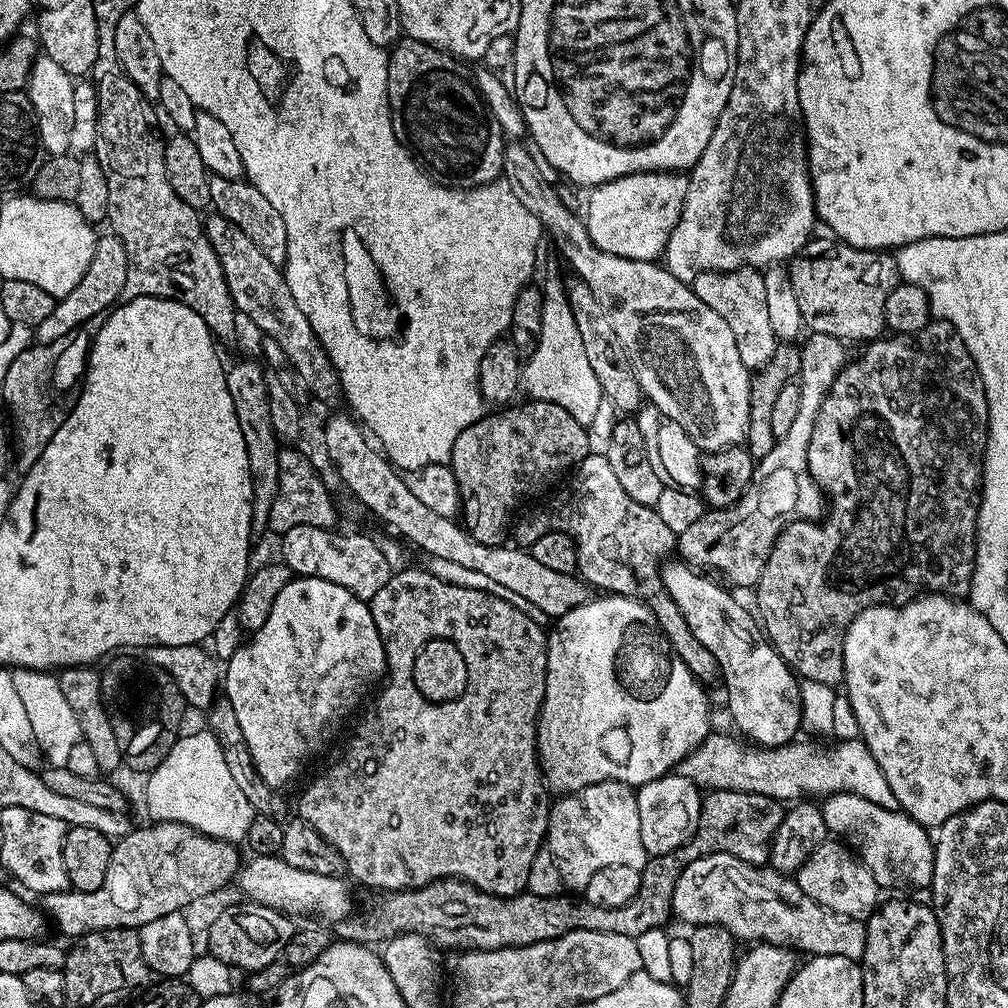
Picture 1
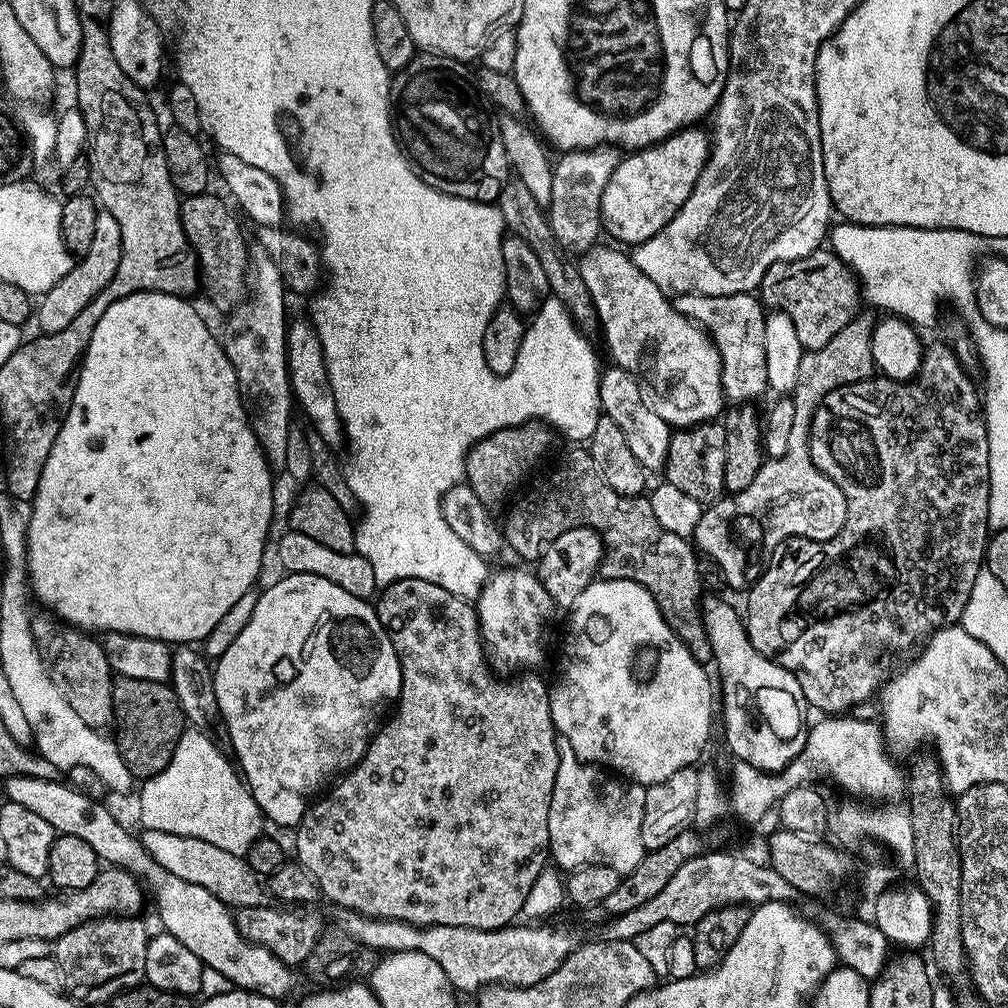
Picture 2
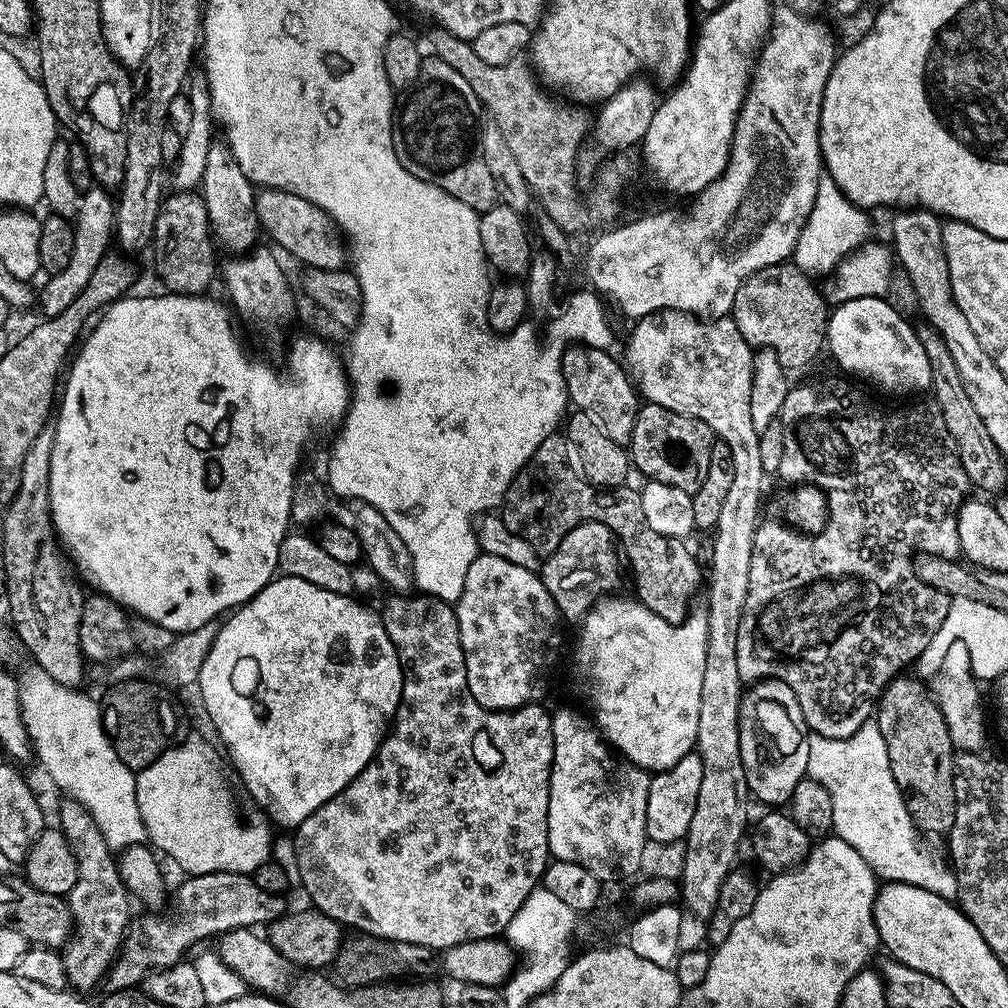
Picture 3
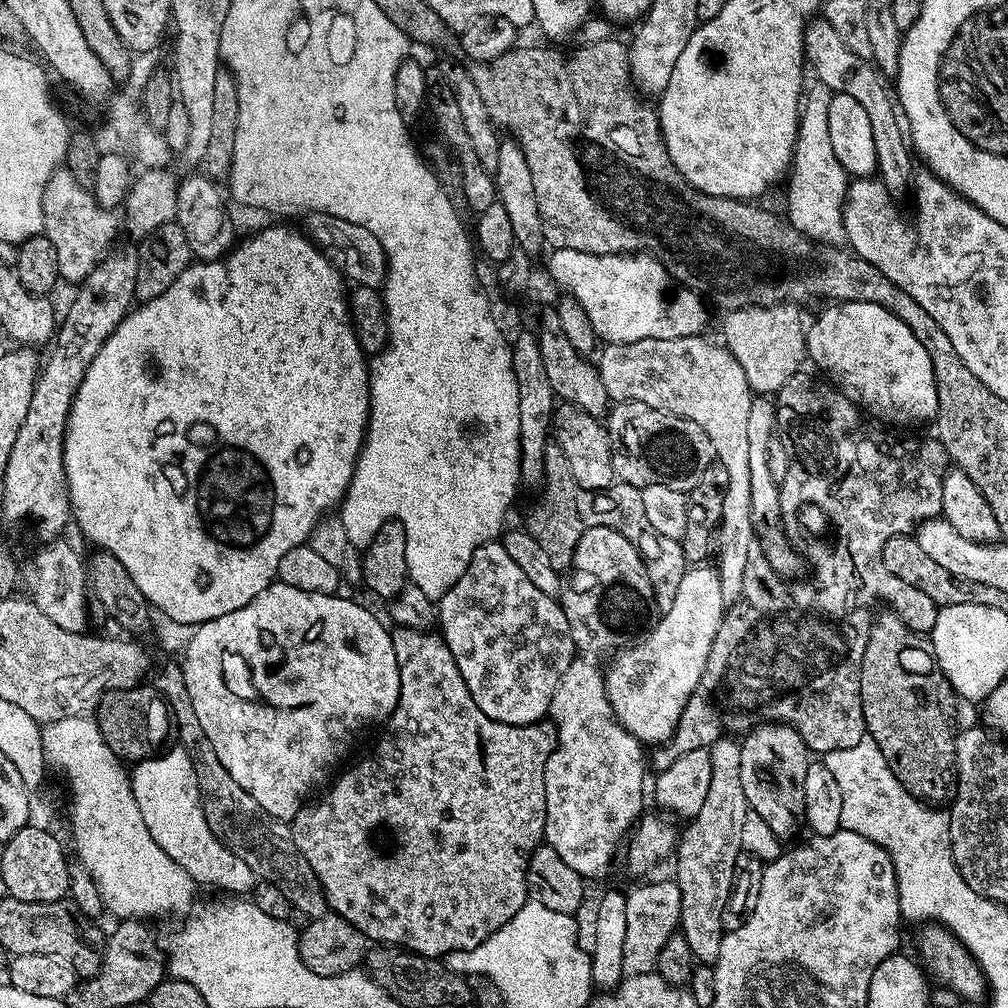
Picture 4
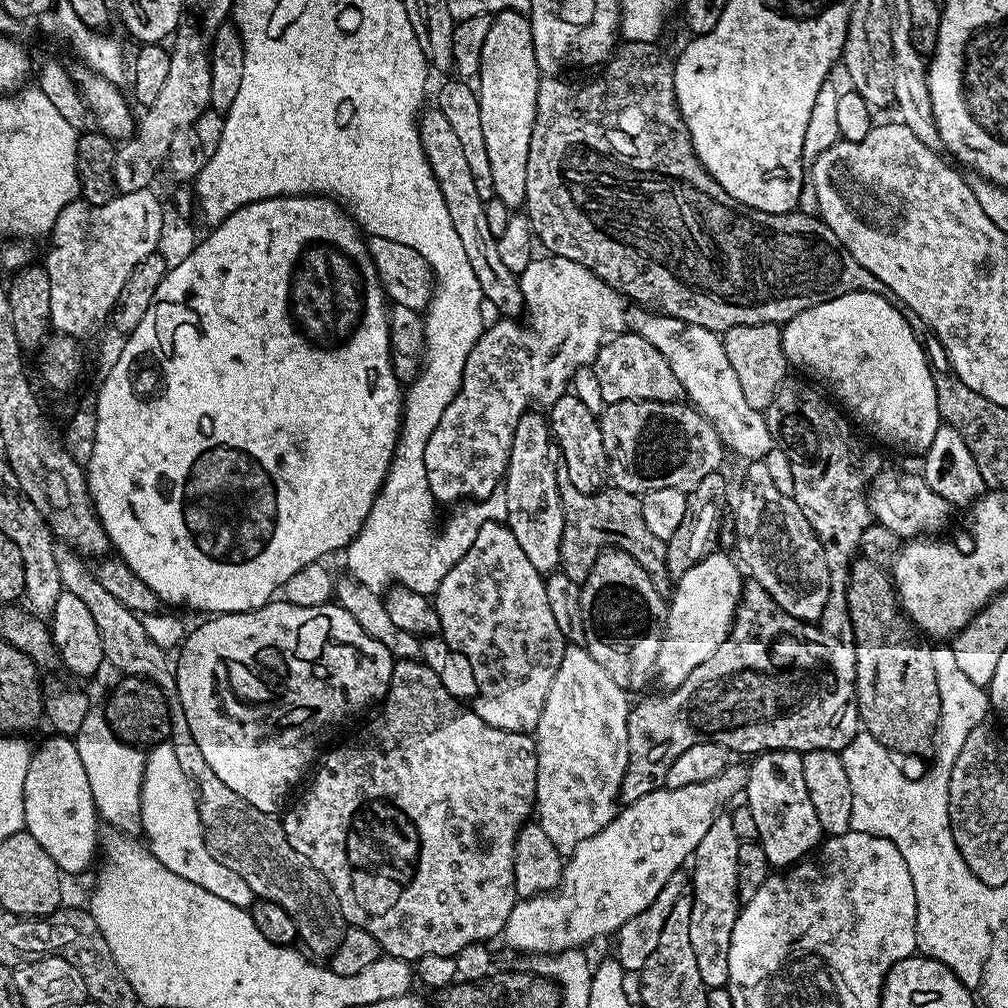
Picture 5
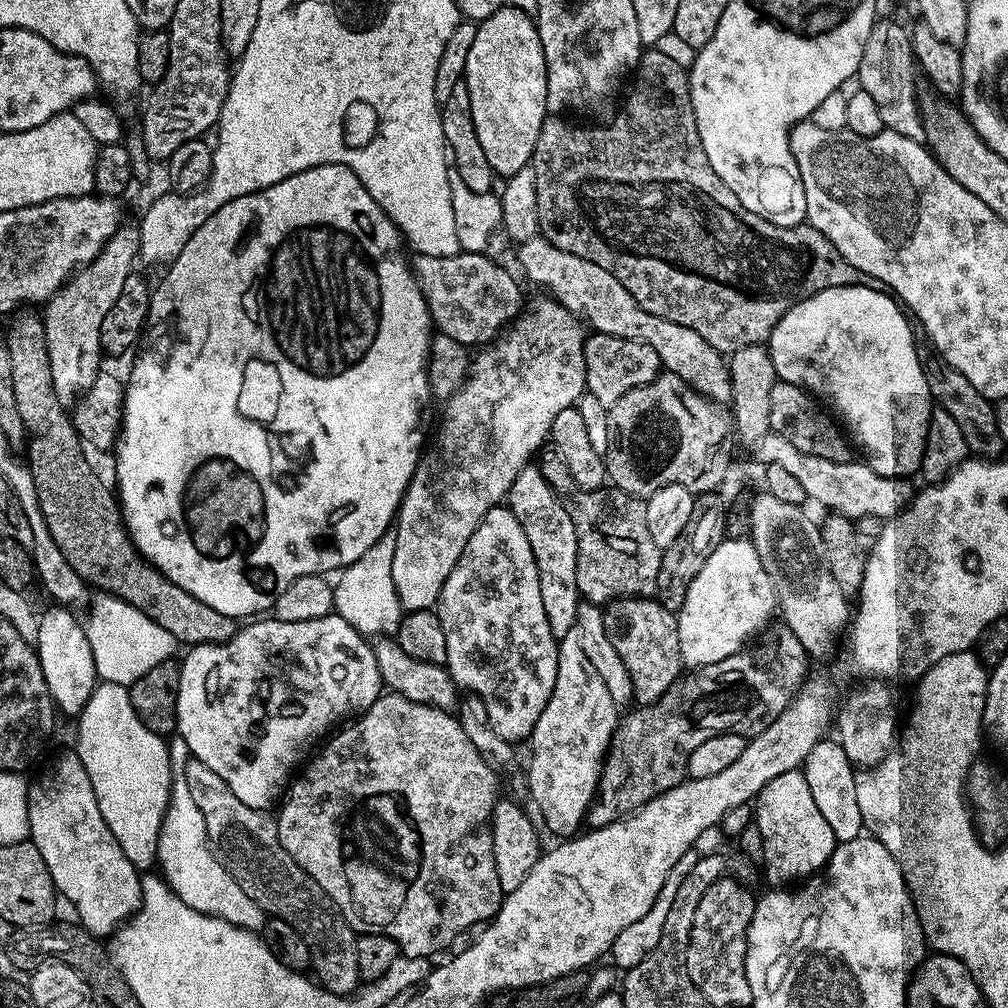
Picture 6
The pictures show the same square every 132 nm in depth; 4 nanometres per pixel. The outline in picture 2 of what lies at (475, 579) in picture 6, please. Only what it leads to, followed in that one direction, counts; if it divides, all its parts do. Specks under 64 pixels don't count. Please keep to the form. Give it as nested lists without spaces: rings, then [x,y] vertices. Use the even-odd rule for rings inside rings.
[[[521,567],[493,571],[474,601],[486,659],[496,674],[536,670],[544,660],[544,635],[548,632],[554,605],[539,575],[535,571],[527,572],[527,567]]]

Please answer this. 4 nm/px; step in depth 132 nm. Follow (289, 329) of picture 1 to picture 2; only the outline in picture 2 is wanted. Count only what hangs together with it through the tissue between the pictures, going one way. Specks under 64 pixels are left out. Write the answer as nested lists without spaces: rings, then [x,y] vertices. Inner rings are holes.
[[[211,191],[185,196],[180,201],[180,221],[196,262],[200,265],[202,292],[216,308],[231,310],[246,296],[246,273],[250,259],[249,245],[244,245],[240,224],[232,217],[233,209],[223,204]]]

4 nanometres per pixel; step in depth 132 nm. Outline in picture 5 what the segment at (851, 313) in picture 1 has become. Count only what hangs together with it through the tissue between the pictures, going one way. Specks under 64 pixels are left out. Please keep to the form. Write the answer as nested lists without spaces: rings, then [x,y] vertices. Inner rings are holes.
[[[735,324],[729,332],[723,333],[726,358],[734,366],[734,375],[742,385],[742,395],[754,410],[764,412],[770,406],[774,394],[785,383],[790,372],[786,354],[782,350],[782,328],[779,324]]]

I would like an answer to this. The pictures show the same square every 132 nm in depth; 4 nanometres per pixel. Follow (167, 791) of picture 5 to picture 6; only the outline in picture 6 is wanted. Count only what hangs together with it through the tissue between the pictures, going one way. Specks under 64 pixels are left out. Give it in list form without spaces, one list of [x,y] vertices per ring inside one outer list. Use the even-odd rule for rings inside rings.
[[[176,778],[172,781],[168,809],[162,822],[162,830],[156,847],[156,858],[159,871],[168,885],[194,910],[207,916],[217,916],[239,928],[249,930],[263,929],[266,923],[266,913],[263,908],[238,886],[226,869],[216,861],[216,855],[208,847],[206,822],[202,822],[202,810],[194,803],[190,794],[188,781]]]

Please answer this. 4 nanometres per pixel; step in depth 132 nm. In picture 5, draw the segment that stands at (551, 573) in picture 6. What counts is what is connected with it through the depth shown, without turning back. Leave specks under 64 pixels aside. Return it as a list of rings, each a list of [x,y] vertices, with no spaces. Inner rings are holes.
[[[540,410],[523,412],[514,430],[502,490],[506,494],[507,526],[514,538],[518,538],[518,546],[522,546],[534,570],[542,574],[551,574],[560,567],[560,543],[564,533],[564,506],[560,502],[559,490],[561,477],[547,415]]]

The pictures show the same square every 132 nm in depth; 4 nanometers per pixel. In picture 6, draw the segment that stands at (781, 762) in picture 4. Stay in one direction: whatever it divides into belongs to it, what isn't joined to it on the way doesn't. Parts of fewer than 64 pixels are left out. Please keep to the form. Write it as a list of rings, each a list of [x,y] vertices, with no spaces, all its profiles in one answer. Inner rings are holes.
[[[800,770],[778,774],[778,778],[764,787],[754,801],[754,827],[762,834],[764,843],[764,876],[776,890],[816,875],[838,843],[834,830],[830,830],[810,795],[810,786]]]

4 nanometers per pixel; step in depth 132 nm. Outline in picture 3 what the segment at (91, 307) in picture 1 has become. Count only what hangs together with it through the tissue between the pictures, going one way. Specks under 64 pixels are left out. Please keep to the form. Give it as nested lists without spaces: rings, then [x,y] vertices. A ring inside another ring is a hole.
[[[93,186],[86,190],[79,197],[76,205],[76,215],[74,217],[74,254],[70,254],[70,262],[66,262],[66,270],[53,272],[47,277],[44,289],[38,292],[38,304],[44,311],[45,317],[57,316],[66,310],[86,290],[90,282],[90,274],[98,270],[98,262],[102,262],[104,257],[109,255],[114,244],[114,233],[116,231],[116,200],[113,193],[107,188]]]

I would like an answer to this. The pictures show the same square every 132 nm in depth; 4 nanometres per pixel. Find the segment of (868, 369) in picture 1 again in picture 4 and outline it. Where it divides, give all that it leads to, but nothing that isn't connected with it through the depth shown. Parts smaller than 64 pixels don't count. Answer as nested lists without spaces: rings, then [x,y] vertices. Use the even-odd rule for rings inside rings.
[[[801,370],[801,371],[798,371],[798,372],[795,372],[795,374],[794,374],[794,375],[793,375],[793,376],[792,376],[792,377],[790,377],[790,378],[789,378],[789,380],[787,380],[787,381],[786,381],[786,383],[784,383],[784,384],[783,384],[783,385],[782,385],[782,386],[781,386],[781,388],[780,388],[780,390],[779,390],[779,392],[777,392],[777,393],[775,393],[775,396],[774,396],[774,403],[775,403],[775,405],[776,405],[776,427],[775,427],[775,431],[776,431],[776,432],[777,432],[777,433],[778,433],[778,439],[780,439],[780,441],[782,441],[782,443],[784,443],[784,445],[785,445],[785,446],[786,446],[786,454],[787,454],[787,455],[788,455],[788,457],[789,457],[789,458],[790,458],[790,470],[789,470],[789,471],[788,471],[788,473],[787,473],[787,474],[786,474],[786,478],[785,478],[785,479],[784,479],[784,480],[782,480],[782,481],[779,481],[779,484],[778,484],[778,487],[779,487],[779,490],[780,490],[780,518],[781,518],[781,521],[782,521],[782,523],[783,523],[783,525],[784,525],[784,530],[785,530],[785,532],[787,532],[787,533],[788,533],[788,535],[789,535],[789,537],[792,537],[792,538],[796,538],[796,535],[800,535],[800,536],[801,536],[801,538],[802,538],[802,539],[804,539],[804,540],[808,540],[808,539],[810,539],[810,538],[811,538],[811,536],[816,536],[816,540],[812,540],[812,541],[810,541],[810,542],[809,542],[809,544],[808,544],[808,556],[807,556],[807,552],[806,552],[806,560],[807,560],[807,563],[808,563],[808,564],[809,564],[809,565],[810,565],[810,572],[811,572],[811,568],[812,568],[812,577],[810,577],[810,578],[809,578],[809,580],[804,580],[804,579],[801,579],[801,580],[800,580],[800,581],[799,581],[799,582],[792,582],[792,583],[789,583],[789,581],[787,581],[787,580],[785,580],[785,579],[783,579],[783,578],[782,578],[782,577],[780,577],[780,576],[779,576],[779,575],[778,575],[778,574],[777,574],[777,572],[776,572],[776,571],[775,571],[775,570],[774,570],[774,569],[773,569],[773,568],[772,568],[772,567],[771,567],[771,566],[770,566],[770,562],[766,562],[766,558],[765,558],[765,557],[764,557],[764,553],[763,553],[763,552],[761,552],[761,551],[760,551],[760,546],[759,546],[759,543],[756,543],[756,542],[753,542],[753,543],[752,543],[752,545],[751,545],[751,546],[750,546],[750,554],[749,554],[749,555],[748,555],[748,556],[747,556],[747,557],[746,557],[746,574],[745,574],[745,576],[744,576],[744,577],[742,577],[742,590],[741,590],[741,591],[740,591],[740,597],[738,597],[738,598],[737,598],[737,600],[735,600],[735,601],[734,601],[734,602],[733,602],[733,603],[732,603],[732,605],[731,605],[731,606],[730,606],[730,607],[729,607],[729,608],[728,608],[728,609],[727,609],[727,611],[725,611],[725,613],[724,613],[724,617],[723,617],[723,618],[722,618],[722,619],[720,619],[720,625],[719,625],[719,626],[718,626],[718,634],[714,634],[714,642],[713,642],[713,643],[712,643],[712,645],[711,645],[711,646],[710,646],[710,654],[709,654],[709,655],[708,655],[708,657],[707,657],[707,658],[706,658],[706,666],[705,666],[705,667],[704,667],[704,669],[703,669],[703,670],[702,670],[702,678],[698,678],[698,686],[697,686],[697,687],[696,687],[696,688],[695,688],[695,689],[694,689],[694,690],[693,690],[693,691],[692,691],[692,693],[691,693],[691,694],[690,694],[690,698],[689,698],[689,699],[688,699],[688,701],[687,701],[687,702],[686,702],[686,706],[685,706],[685,707],[684,707],[684,709],[683,709],[683,710],[682,710],[682,716],[681,716],[681,717],[680,717],[680,718],[678,718],[678,726],[677,726],[677,727],[676,727],[676,729],[675,729],[675,730],[674,730],[674,734],[673,734],[673,735],[672,735],[672,739],[670,739],[670,740],[665,740],[665,741],[664,741],[664,743],[663,743],[663,744],[661,744],[661,745],[659,745],[659,747],[657,747],[657,748],[656,748],[656,749],[655,749],[655,751],[653,751],[653,752],[656,752],[656,753],[654,753],[654,754],[653,754],[653,756],[652,756],[652,753],[651,753],[651,756],[650,756],[650,764],[651,764],[651,767],[652,767],[652,764],[653,764],[653,766],[654,766],[654,768],[653,768],[653,769],[655,769],[655,771],[656,771],[656,772],[657,772],[657,773],[659,773],[659,772],[661,772],[661,771],[662,771],[662,770],[666,770],[666,766],[670,766],[670,765],[671,765],[671,764],[672,764],[672,763],[674,763],[674,762],[675,762],[675,760],[677,760],[677,759],[678,759],[678,757],[679,757],[679,756],[681,756],[681,755],[682,755],[682,754],[690,754],[690,750],[698,750],[698,749],[699,749],[699,748],[707,748],[707,749],[709,749],[709,748],[711,748],[711,746],[712,746],[712,744],[713,744],[713,743],[714,743],[714,742],[718,742],[718,741],[719,741],[719,740],[723,740],[723,739],[725,739],[725,736],[726,736],[726,734],[747,734],[747,733],[749,733],[749,732],[751,732],[751,731],[752,731],[752,729],[753,729],[753,727],[754,727],[754,725],[755,725],[755,724],[756,724],[756,723],[757,723],[757,722],[775,722],[775,723],[777,723],[777,724],[788,724],[788,725],[789,725],[789,726],[790,726],[790,727],[791,727],[791,728],[793,728],[793,729],[794,729],[794,731],[796,731],[796,733],[797,733],[797,734],[798,734],[798,735],[799,735],[799,736],[800,736],[800,737],[801,737],[801,738],[802,738],[802,742],[803,742],[803,743],[804,743],[804,744],[805,744],[805,745],[806,745],[806,746],[807,746],[807,748],[808,748],[808,750],[809,750],[809,753],[812,753],[812,754],[816,754],[816,752],[817,752],[817,754],[823,754],[823,753],[825,753],[825,752],[833,752],[833,751],[834,751],[834,750],[846,750],[846,749],[847,749],[847,748],[849,748],[849,747],[850,747],[850,746],[858,746],[858,742],[862,742],[862,741],[863,741],[863,740],[864,740],[864,739],[866,739],[866,733],[865,733],[865,729],[864,729],[864,722],[863,722],[863,714],[862,714],[862,702],[861,702],[861,701],[860,701],[860,694],[859,694],[859,672],[860,672],[860,667],[861,667],[861,666],[862,666],[862,658],[863,658],[863,651],[864,651],[864,650],[866,650],[866,642],[867,642],[867,636],[868,636],[868,632],[869,632],[869,630],[870,630],[870,629],[871,629],[871,624],[872,624],[872,621],[873,621],[873,617],[874,617],[874,612],[873,612],[873,610],[872,610],[872,611],[871,611],[871,610],[870,610],[870,609],[868,609],[868,607],[870,607],[870,606],[871,606],[871,604],[872,604],[872,603],[874,603],[874,602],[875,602],[875,600],[885,600],[885,602],[886,602],[886,603],[888,603],[888,604],[885,604],[885,605],[887,605],[887,607],[888,607],[888,608],[889,608],[889,609],[891,609],[891,611],[893,611],[893,612],[895,612],[895,613],[896,613],[896,614],[897,614],[897,615],[899,615],[899,616],[900,616],[900,618],[901,618],[901,620],[902,620],[902,622],[904,622],[904,623],[905,623],[905,624],[906,624],[906,626],[908,626],[908,627],[909,627],[909,628],[910,628],[910,630],[912,630],[912,631],[914,631],[914,632],[917,632],[917,633],[921,633],[921,634],[928,634],[928,633],[931,633],[931,630],[932,630],[932,627],[933,627],[933,626],[934,626],[934,622],[935,622],[935,621],[936,621],[936,614],[937,614],[937,611],[938,611],[938,605],[937,605],[937,604],[935,604],[935,602],[933,602],[933,600],[931,600],[931,598],[930,598],[930,597],[928,597],[928,596],[927,596],[927,595],[926,595],[926,594],[922,594],[922,590],[918,590],[918,589],[917,589],[917,588],[914,588],[914,587],[912,587],[912,586],[910,586],[910,585],[909,585],[909,584],[907,584],[907,583],[906,583],[906,582],[902,582],[902,578],[894,578],[894,574],[890,574],[890,573],[889,573],[889,572],[888,572],[888,571],[887,571],[887,570],[886,570],[886,566],[885,566],[885,565],[884,565],[884,563],[883,563],[883,562],[882,562],[882,546],[883,546],[883,545],[884,545],[884,543],[885,543],[885,542],[886,542],[886,541],[887,541],[887,540],[889,540],[889,539],[890,539],[890,537],[891,537],[891,536],[903,536],[903,535],[905,535],[905,534],[908,534],[908,533],[911,533],[911,532],[912,532],[912,531],[913,531],[913,529],[915,529],[915,528],[916,528],[916,527],[917,527],[917,526],[919,526],[919,525],[921,525],[921,524],[923,524],[923,523],[924,523],[924,521],[926,521],[926,520],[934,520],[934,519],[937,519],[937,517],[939,517],[939,516],[940,516],[940,515],[941,515],[941,513],[942,513],[942,482],[943,482],[943,481],[944,481],[944,473],[945,473],[945,472],[947,472],[947,471],[949,471],[949,468],[950,468],[950,461],[949,461],[949,458],[948,458],[948,455],[947,455],[947,454],[946,454],[946,450],[945,450],[945,449],[944,449],[944,448],[943,448],[943,447],[942,447],[942,446],[941,446],[941,445],[940,445],[940,441],[939,441],[939,440],[937,440],[937,439],[935,439],[935,438],[929,438],[929,440],[895,440],[895,438],[894,438],[894,437],[892,437],[892,436],[887,436],[887,434],[886,434],[886,433],[884,433],[884,432],[883,432],[883,430],[884,430],[884,431],[885,431],[885,429],[884,429],[884,428],[883,428],[883,427],[880,427],[880,426],[877,426],[877,425],[876,425],[876,424],[875,424],[875,423],[872,423],[872,422],[869,422],[869,421],[868,421],[868,420],[867,420],[867,419],[866,419],[866,416],[865,416],[865,413],[864,413],[864,412],[863,412],[863,411],[861,411],[861,409],[859,409],[859,408],[857,408],[857,407],[856,407],[856,405],[855,405],[855,404],[853,404],[853,402],[852,402],[852,400],[851,400],[851,399],[850,399],[850,398],[846,398],[846,397],[845,397],[845,396],[844,396],[844,394],[843,394],[843,392],[841,392],[841,391],[840,391],[840,389],[839,389],[839,388],[837,388],[837,387],[835,387],[835,386],[833,386],[833,385],[832,385],[832,384],[831,384],[831,383],[828,383],[828,382],[825,382],[825,381],[824,381],[824,380],[823,380],[823,379],[820,379],[820,380],[821,380],[821,381],[820,381],[820,380],[815,380],[815,378],[814,378],[814,377],[812,377],[812,376],[807,376],[807,374],[806,374],[806,372],[807,372],[807,371],[804,371],[804,370]]]

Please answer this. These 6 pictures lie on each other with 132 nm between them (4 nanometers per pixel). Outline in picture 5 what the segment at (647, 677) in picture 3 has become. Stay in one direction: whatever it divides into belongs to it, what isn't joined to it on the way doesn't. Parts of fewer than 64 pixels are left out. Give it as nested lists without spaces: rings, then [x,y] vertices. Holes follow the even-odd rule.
[[[709,551],[702,562],[686,570],[686,574],[682,574],[675,581],[674,591],[671,593],[668,604],[668,624],[664,628],[662,650],[658,652],[658,662],[654,673],[658,684],[660,680],[661,689],[671,690],[682,686],[682,682],[686,682],[686,678],[690,678],[690,674],[694,674],[694,670],[702,666],[702,662],[706,662],[706,658],[710,658],[710,654],[714,654],[718,646],[722,646],[722,642],[728,637],[729,630],[732,629],[732,619],[736,616],[736,607],[740,605],[741,569],[731,555],[728,557],[726,553],[716,551]]]

